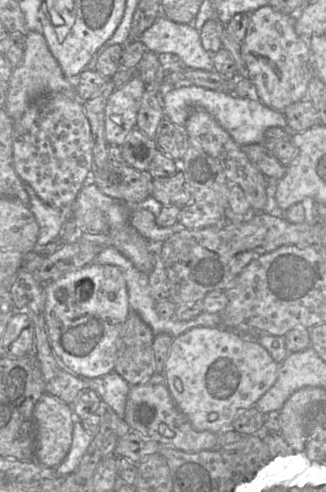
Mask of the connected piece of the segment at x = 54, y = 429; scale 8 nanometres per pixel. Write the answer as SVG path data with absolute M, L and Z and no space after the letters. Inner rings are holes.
M45 392L37 401L33 417L36 427L35 459L55 469L67 457L75 421L71 405Z

